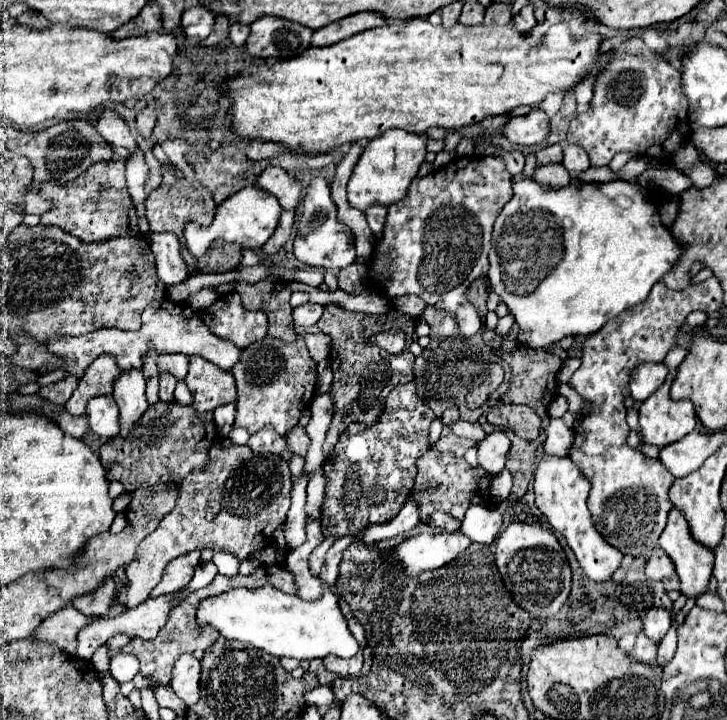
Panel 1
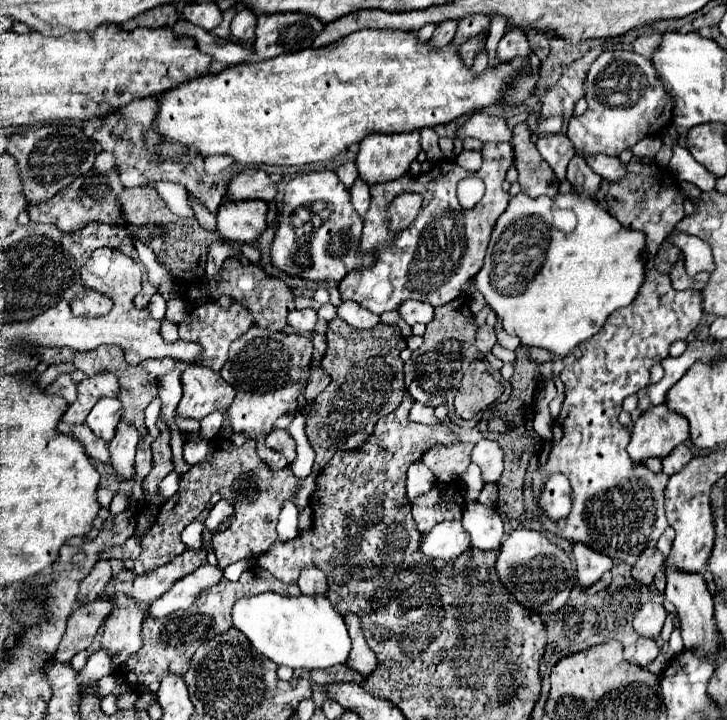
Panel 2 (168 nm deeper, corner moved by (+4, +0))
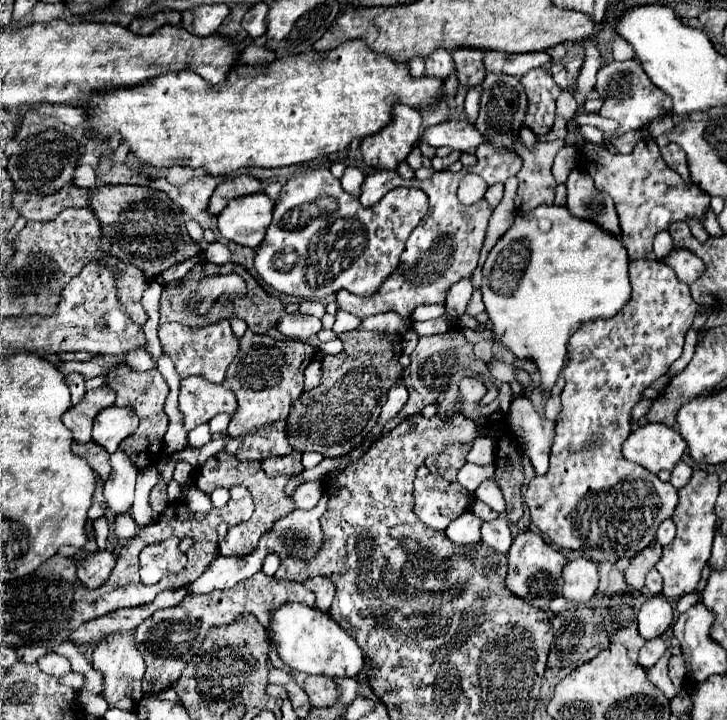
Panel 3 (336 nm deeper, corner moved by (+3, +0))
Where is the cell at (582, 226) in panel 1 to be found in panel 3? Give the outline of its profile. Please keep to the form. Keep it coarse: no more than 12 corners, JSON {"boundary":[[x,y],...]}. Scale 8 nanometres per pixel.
{"boundary":[[566,207],[518,213],[482,295],[546,395],[578,327],[630,301],[616,235]]}

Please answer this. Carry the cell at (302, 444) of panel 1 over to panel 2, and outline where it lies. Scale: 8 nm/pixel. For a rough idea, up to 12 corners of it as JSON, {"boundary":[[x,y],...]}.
{"boundary":[[271,431],[265,445],[295,459],[295,441],[287,431]]}

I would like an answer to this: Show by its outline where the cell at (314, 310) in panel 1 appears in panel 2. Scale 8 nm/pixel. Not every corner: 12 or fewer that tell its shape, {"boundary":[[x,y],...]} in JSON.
{"boundary":[[291,311],[287,323],[299,333],[313,333],[317,311]]}

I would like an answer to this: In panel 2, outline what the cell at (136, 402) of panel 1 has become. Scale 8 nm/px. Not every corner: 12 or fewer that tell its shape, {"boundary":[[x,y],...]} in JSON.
{"boundary":[[121,421],[109,443],[119,481],[135,475],[137,429]]}

